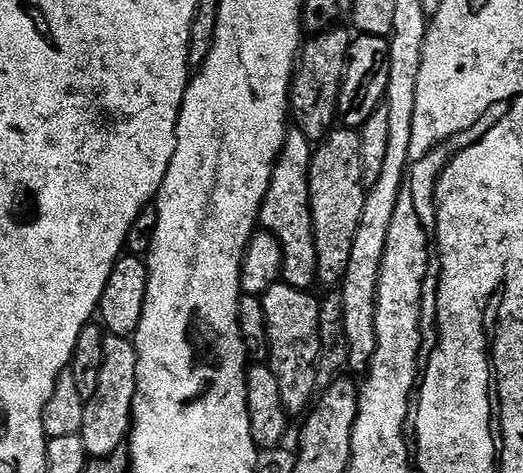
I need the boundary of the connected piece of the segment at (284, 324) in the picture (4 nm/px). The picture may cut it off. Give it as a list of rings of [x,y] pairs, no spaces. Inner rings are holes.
[[[283,280],[275,283],[266,294],[260,295],[269,333],[267,364],[275,374],[275,380],[279,382],[279,396],[283,396],[283,408],[290,416],[304,415],[312,407],[319,390],[316,368],[321,350],[321,303],[317,298],[313,299],[313,296],[310,291],[289,286]]]

